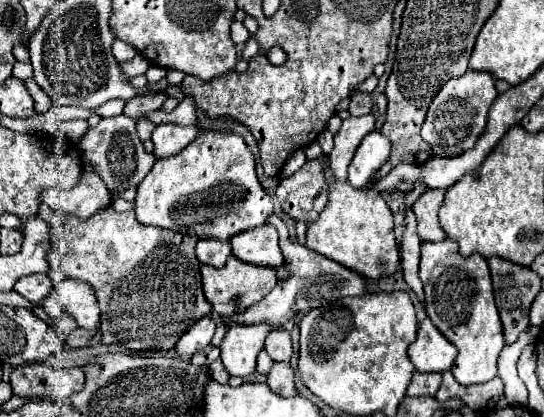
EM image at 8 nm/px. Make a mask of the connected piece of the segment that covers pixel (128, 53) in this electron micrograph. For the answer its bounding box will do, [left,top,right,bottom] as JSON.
[111,39,137,61]

